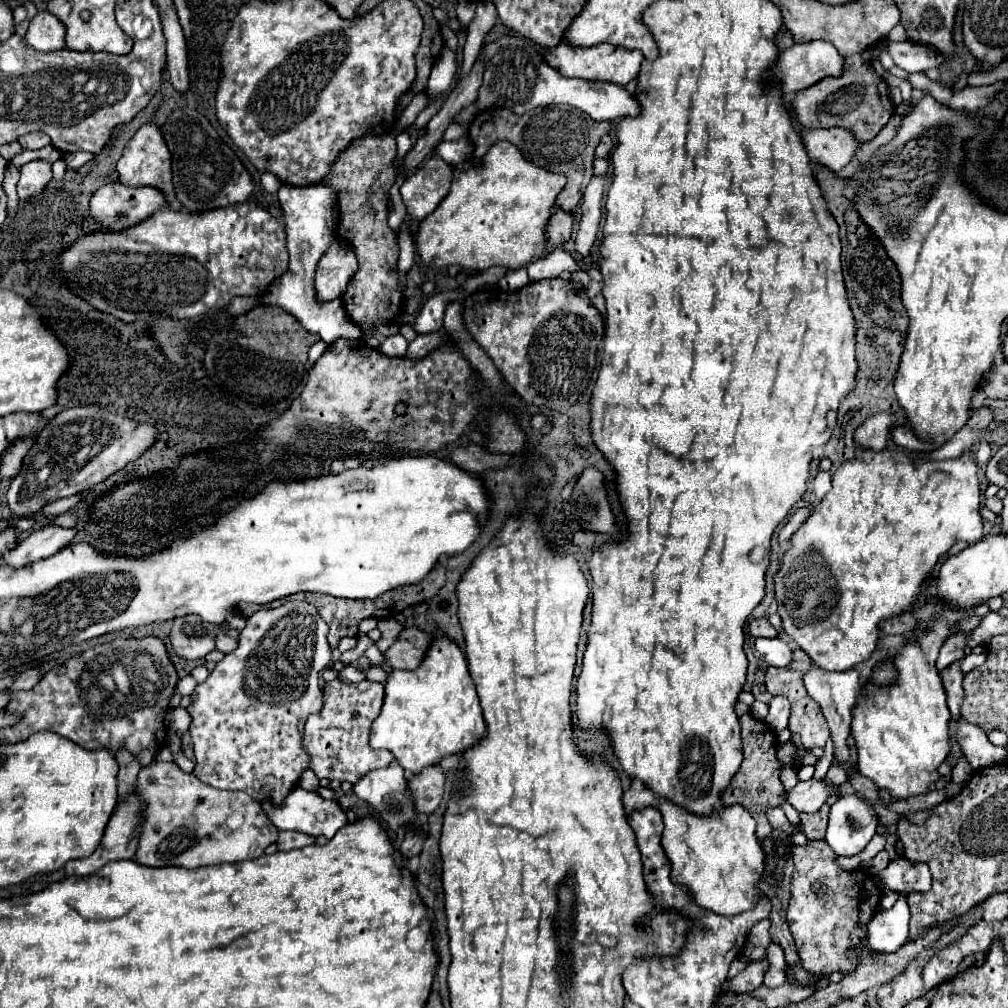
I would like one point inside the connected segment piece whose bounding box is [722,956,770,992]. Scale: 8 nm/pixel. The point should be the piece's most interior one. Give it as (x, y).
(750, 978)

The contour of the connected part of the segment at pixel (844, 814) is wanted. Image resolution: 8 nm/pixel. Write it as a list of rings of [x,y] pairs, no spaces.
[[[840,796],[830,808],[826,842],[840,856],[854,856],[866,848],[876,828],[878,816],[860,796]]]

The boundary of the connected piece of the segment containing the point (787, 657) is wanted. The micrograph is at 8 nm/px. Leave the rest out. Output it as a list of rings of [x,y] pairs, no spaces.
[[[758,638],[756,650],[770,666],[782,668],[782,666],[788,666],[788,662],[792,662],[792,648],[782,638],[774,638],[774,640]]]

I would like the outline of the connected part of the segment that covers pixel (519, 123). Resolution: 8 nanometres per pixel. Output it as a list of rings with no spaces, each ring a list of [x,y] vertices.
[[[546,106],[526,112],[524,116],[514,116],[514,112],[504,108],[484,110],[470,124],[470,140],[474,142],[474,156],[482,158],[490,146],[498,140],[512,142],[526,160],[554,174],[566,176],[566,186],[556,198],[556,206],[574,214],[578,208],[582,194],[592,178],[592,162],[594,150],[604,134],[608,134],[610,122],[596,122],[588,114],[572,108],[572,106]]]

